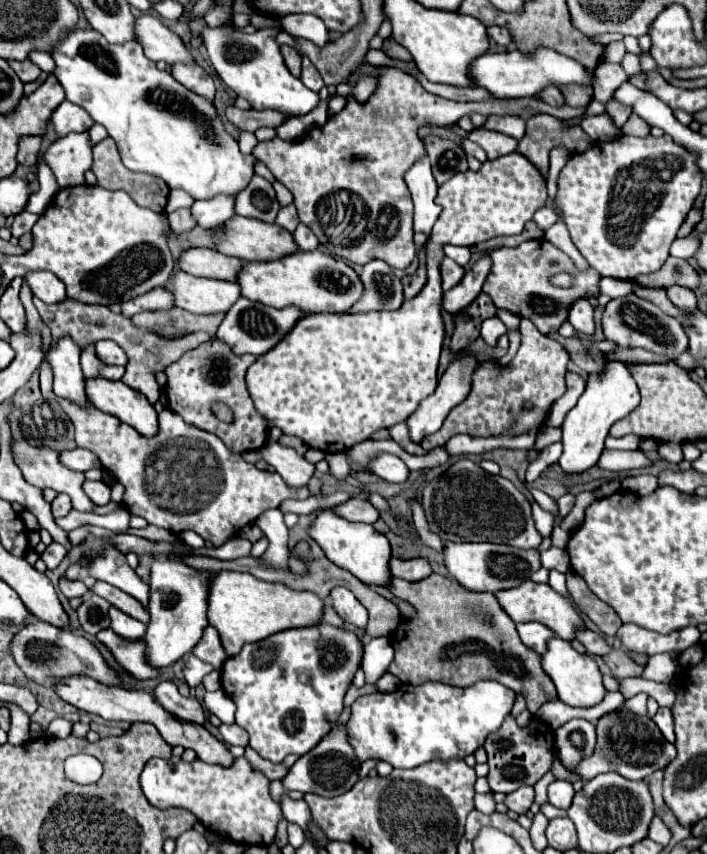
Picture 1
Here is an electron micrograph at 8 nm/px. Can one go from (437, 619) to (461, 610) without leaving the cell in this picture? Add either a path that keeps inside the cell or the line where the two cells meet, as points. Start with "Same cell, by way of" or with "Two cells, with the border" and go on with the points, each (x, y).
Same cell, by way of (449, 614)

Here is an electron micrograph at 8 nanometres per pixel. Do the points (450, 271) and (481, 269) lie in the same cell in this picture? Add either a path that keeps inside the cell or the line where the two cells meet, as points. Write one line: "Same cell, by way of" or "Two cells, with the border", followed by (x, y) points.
Two cells, with the border (443, 292), (447, 292), (456, 284), (459, 284), (465, 272)

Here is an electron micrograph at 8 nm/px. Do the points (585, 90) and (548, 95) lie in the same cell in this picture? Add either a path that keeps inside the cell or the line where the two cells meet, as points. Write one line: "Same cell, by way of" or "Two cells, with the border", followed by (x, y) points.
Two cells, with the border (557, 85), (557, 87), (560, 89), (560, 92), (562, 93), (562, 96), (564, 97), (565, 105)

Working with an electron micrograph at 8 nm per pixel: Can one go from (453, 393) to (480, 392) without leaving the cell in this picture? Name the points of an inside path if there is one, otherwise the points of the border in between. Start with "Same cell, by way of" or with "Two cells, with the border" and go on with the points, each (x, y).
Two cells, with the border (420, 444), (426, 436), (440, 430), (450, 410), (454, 406), (460, 405), (460, 402), (463, 402), (468, 397), (472, 383), (471, 377), (479, 364)

